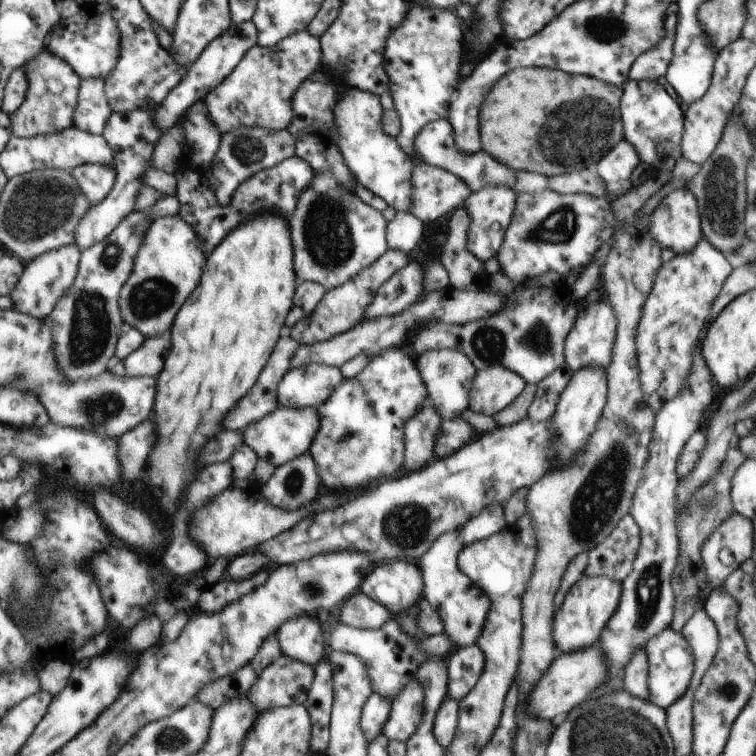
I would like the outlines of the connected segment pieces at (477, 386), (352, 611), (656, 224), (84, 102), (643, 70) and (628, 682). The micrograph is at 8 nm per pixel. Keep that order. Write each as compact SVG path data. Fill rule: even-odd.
M498 364L476 371L469 394L469 409L478 414L495 416L512 404L526 386L515 372Z
M356 592L344 601L342 623L359 629L380 628L393 614L384 605L362 592Z
M679 188L669 192L649 216L650 236L660 248L670 248L676 255L686 255L704 238L702 219L697 198L690 188Z
M102 79L83 81L84 92L79 92L80 112L76 112L76 124L73 126L93 135L101 135L113 113L105 93L105 82Z
M677 2L669 3L664 15L664 37L652 50L643 52L631 66L629 78L637 81L656 81L665 76L673 57L673 38L677 23Z
M637 649L632 660L625 666L623 688L639 699L649 700L649 664L644 649Z

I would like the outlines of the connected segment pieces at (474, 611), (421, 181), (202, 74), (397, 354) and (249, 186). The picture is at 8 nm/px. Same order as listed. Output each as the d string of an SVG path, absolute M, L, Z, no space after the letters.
M494 503L480 514L473 516L465 525L454 532L447 532L440 535L418 560L423 579L424 602L432 605L432 608L439 612L443 622L444 634L458 648L476 645L484 628L486 616L491 607L491 600L483 590L477 588L473 580L470 580L459 568L457 563L461 550L474 544L476 541L487 539L496 532L504 530L506 524L503 506Z
M415 163L409 212L424 224L430 224L462 207L470 193L467 184L448 169Z
M252 20L242 24L232 24L231 29L223 32L208 44L201 55L190 64L187 75L171 89L161 104L154 108L153 121L155 125L165 132L194 103L202 101L211 90L214 90L238 66L246 52L257 44L257 32L258 29Z
M406 348L382 351L356 376L345 378L324 404L318 405L320 428L309 453L315 460L323 489L334 493L369 490L394 476L405 459L404 427L430 398L416 358Z
M288 158L284 160L280 166L258 172L247 178L238 188L236 194L232 198L232 202L228 206L220 206L215 192L208 186L208 180L196 171L178 172L175 176L177 182L176 196L180 201L180 216L198 233L203 244L203 251L210 254L220 240L224 240L224 236L228 236L228 232L236 230L248 216L252 216L252 212L262 212L264 208L272 210L272 212L280 212L280 218L286 220L288 214L294 212L300 193L310 184L315 172L306 159Z

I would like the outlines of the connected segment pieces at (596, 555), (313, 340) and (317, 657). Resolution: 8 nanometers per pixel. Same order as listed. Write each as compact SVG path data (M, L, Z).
M633 516L620 519L609 537L591 548L584 577L608 577L620 583L632 572L633 562L641 543L641 532Z
M388 249L379 259L364 267L352 279L347 280L343 285L327 290L318 306L308 316L304 316L302 320L293 325L292 338L300 345L320 344L322 341L327 341L354 328L363 320L366 309L375 299L381 286L409 262L408 253Z
M304 615L288 619L276 632L282 655L312 666L326 659L325 634L316 618Z

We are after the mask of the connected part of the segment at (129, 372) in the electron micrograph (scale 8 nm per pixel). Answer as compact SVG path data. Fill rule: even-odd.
M170 328L164 336L145 337L142 346L129 354L111 369L113 375L125 377L158 376L162 372L164 360L170 352Z

